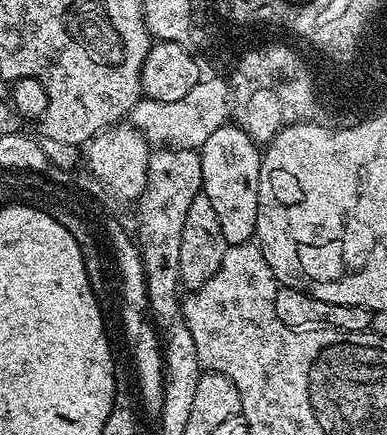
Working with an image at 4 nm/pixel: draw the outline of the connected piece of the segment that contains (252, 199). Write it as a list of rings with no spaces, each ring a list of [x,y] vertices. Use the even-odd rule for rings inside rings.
[[[227,123],[209,134],[199,157],[203,175],[201,192],[209,198],[209,206],[213,206],[217,213],[217,222],[221,222],[221,234],[225,234],[228,245],[248,243],[254,237],[257,226],[259,167],[263,161],[260,145],[249,138],[243,128]]]

